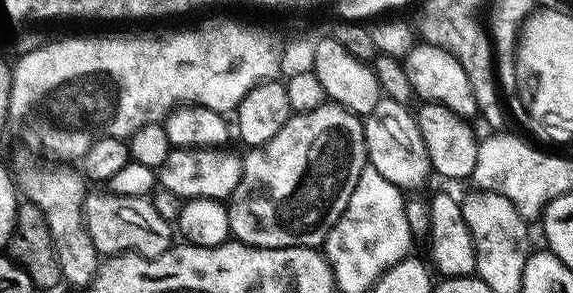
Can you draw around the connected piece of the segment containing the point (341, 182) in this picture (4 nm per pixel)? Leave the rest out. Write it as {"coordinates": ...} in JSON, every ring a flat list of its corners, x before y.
{"coordinates":[[327,101,322,106,312,109,308,113,299,115,291,114,290,120,283,125,280,133,272,137,265,147,251,147,245,152,242,159,242,180,240,185,232,192,228,200,226,212,230,218,230,233,237,242,247,243,250,247,313,247,321,248,326,242,328,233,336,225,336,221,344,213,356,185,360,181,360,173,367,167,366,158,366,128,363,120,359,116,347,111,344,107,339,107,333,101]]}

